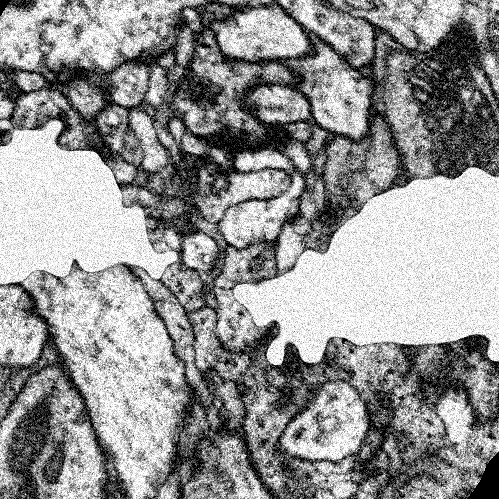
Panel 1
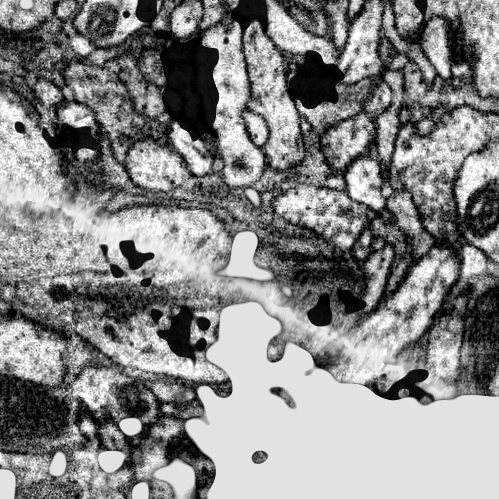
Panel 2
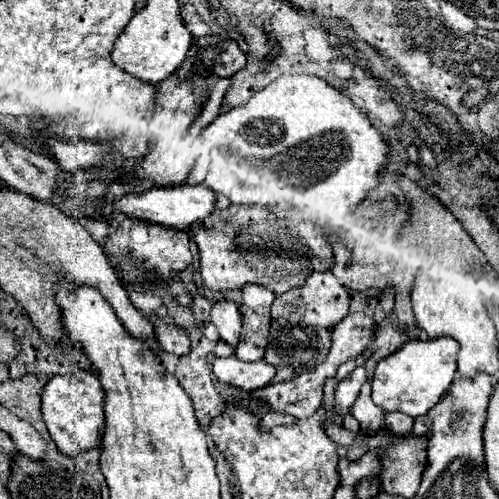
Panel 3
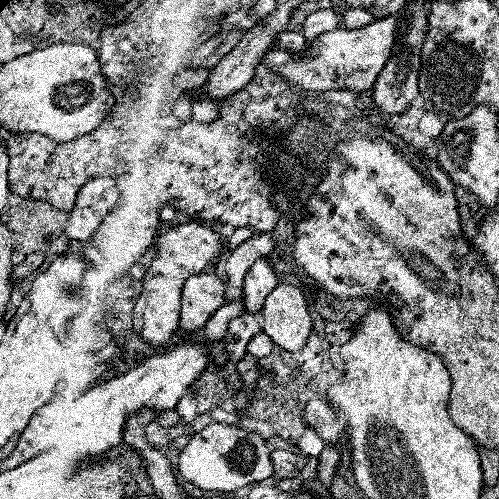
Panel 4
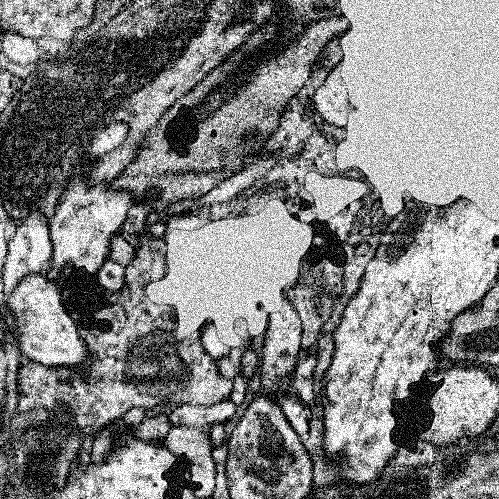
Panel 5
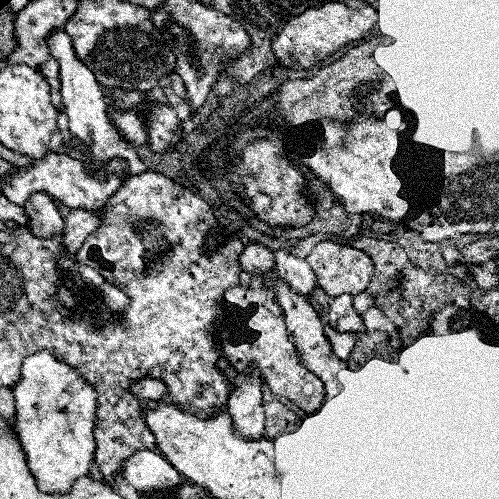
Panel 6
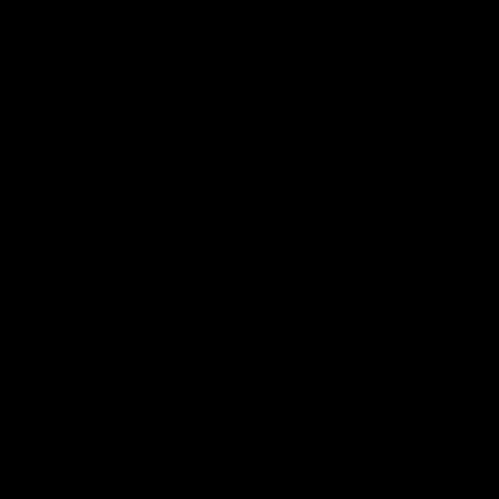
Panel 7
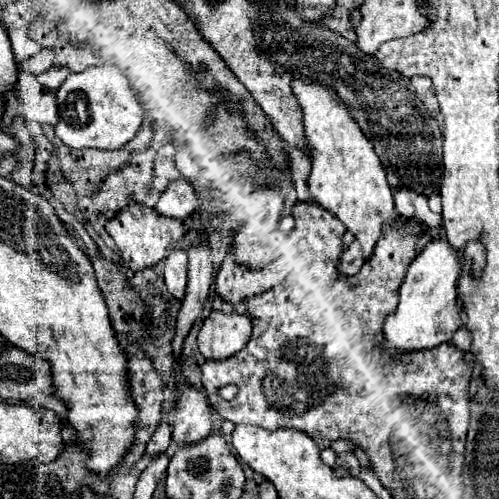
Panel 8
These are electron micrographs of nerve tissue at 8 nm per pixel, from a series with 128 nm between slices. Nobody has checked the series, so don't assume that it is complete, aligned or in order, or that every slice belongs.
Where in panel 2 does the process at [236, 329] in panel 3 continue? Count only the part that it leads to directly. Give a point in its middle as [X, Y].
[199, 157]

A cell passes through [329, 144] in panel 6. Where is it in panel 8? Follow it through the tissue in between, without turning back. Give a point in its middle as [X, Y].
[21, 273]

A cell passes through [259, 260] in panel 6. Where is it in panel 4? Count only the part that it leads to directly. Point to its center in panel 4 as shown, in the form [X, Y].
[237, 265]

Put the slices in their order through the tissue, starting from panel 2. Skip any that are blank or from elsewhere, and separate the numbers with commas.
2, 4, 6, 8, 5, 1, 3

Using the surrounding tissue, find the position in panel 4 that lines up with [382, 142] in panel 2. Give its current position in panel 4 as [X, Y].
[96, 215]

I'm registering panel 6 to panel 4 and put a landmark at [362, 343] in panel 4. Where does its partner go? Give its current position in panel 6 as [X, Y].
[382, 198]

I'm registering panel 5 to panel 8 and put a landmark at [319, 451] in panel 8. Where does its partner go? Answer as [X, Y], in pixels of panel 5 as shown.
[151, 433]

